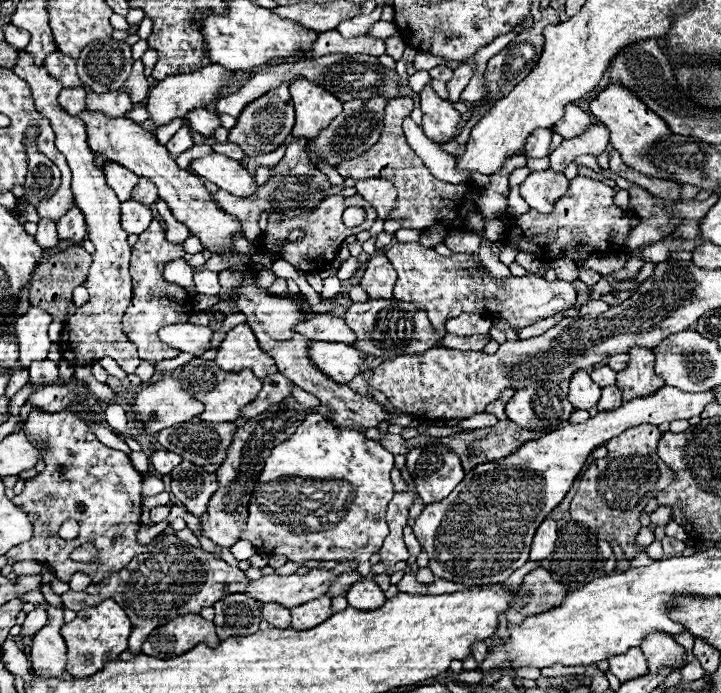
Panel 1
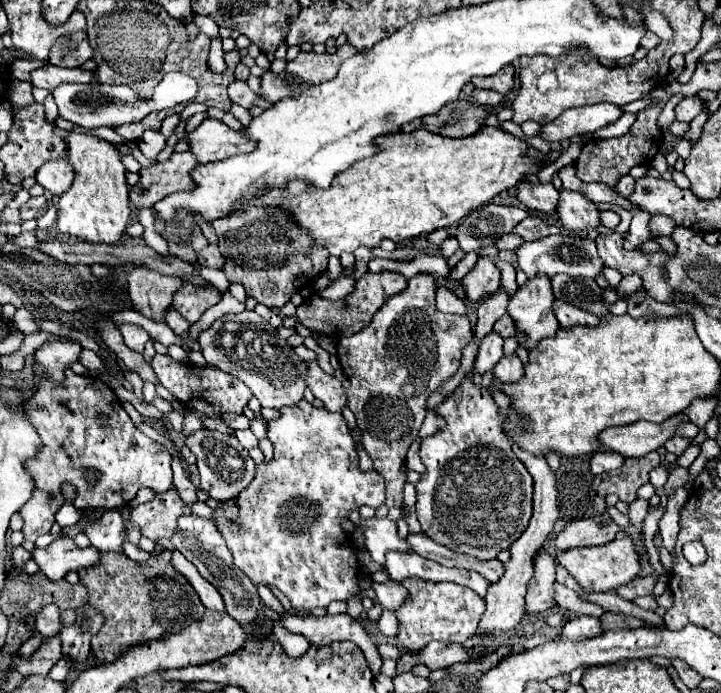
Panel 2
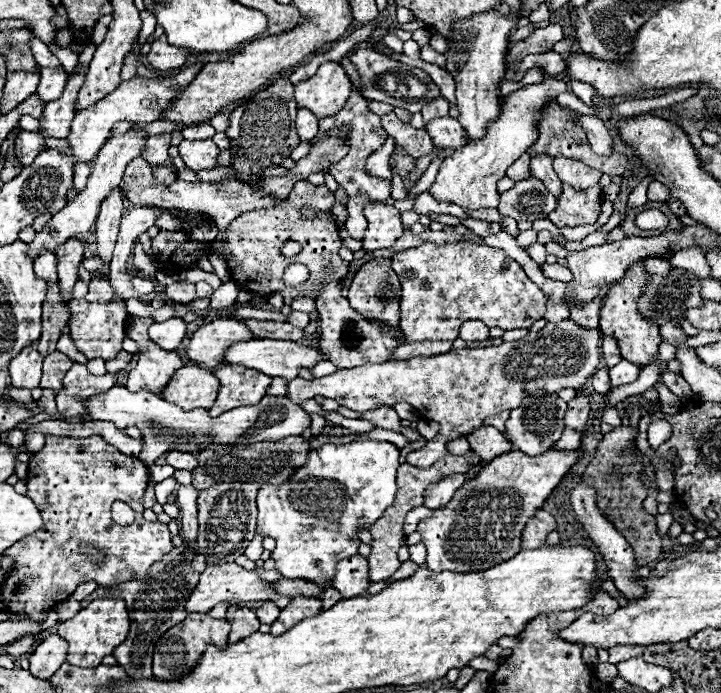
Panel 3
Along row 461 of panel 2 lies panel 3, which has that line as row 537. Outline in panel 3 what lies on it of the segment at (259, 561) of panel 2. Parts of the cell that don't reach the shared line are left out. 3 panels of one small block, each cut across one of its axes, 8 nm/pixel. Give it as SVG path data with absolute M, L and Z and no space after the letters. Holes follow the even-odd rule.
M360 440L350 444L324 444L308 454L306 466L298 468L296 474L282 486L262 486L258 490L258 532L276 540L272 558L276 560L276 570L288 580L308 580L318 586L328 586L336 564L348 556L358 554L360 538L356 536L362 528L370 528L382 512L394 504L396 496L396 470L400 452L390 442Z

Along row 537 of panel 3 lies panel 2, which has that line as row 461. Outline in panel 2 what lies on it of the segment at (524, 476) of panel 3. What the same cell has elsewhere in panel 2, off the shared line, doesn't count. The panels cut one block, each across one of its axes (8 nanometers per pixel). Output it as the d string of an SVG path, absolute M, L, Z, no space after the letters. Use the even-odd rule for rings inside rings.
M462 380L454 394L446 402L438 404L436 412L446 420L446 426L434 436L424 438L420 446L420 460L426 466L426 472L420 474L420 480L416 482L416 512L422 530L434 542L454 552L464 552L474 558L496 558L498 552L508 550L512 542L522 536L524 528L528 528L534 494L532 476L512 452L510 440L504 432L506 416L494 404L486 388Z

